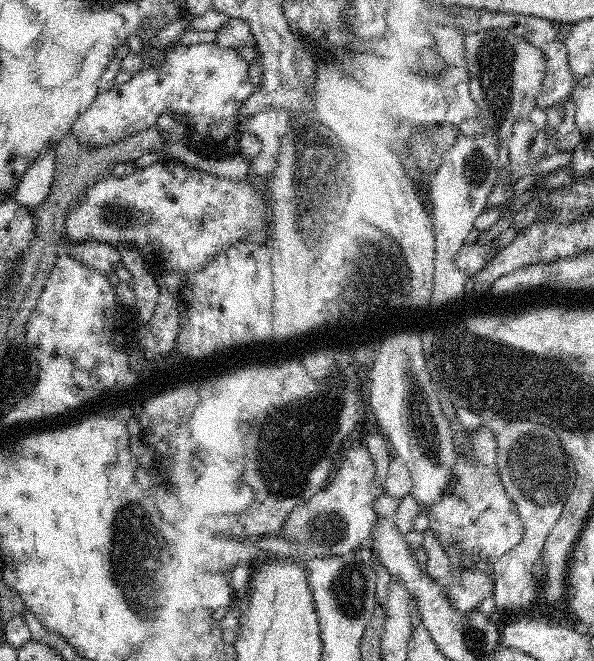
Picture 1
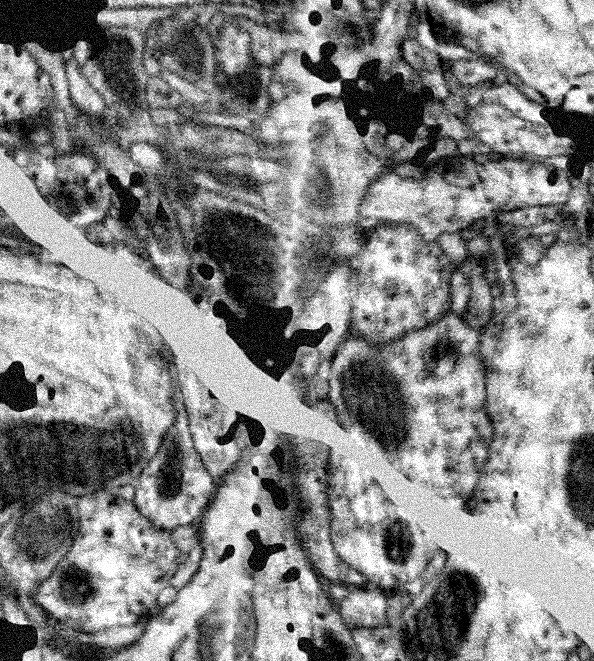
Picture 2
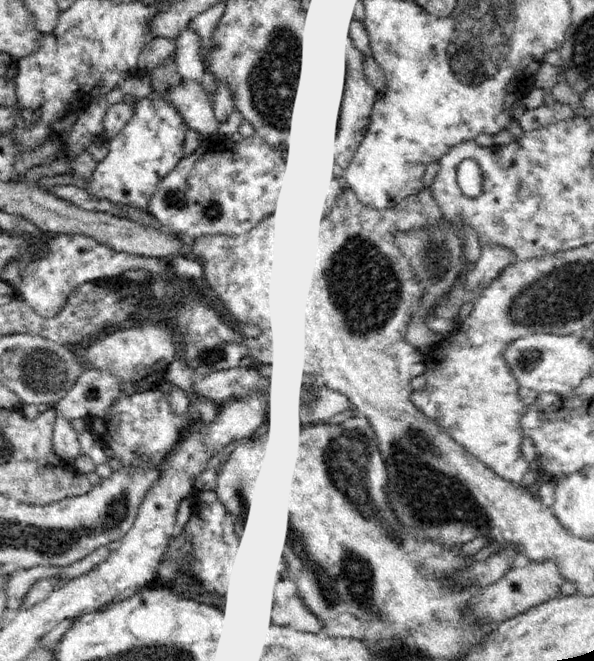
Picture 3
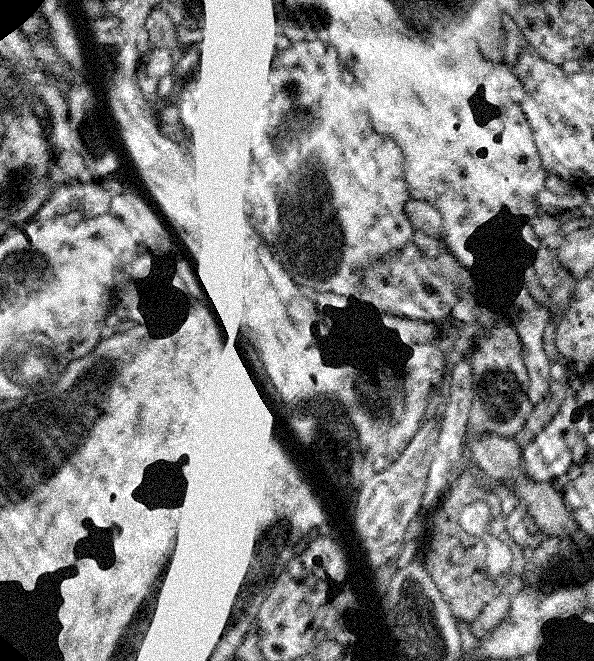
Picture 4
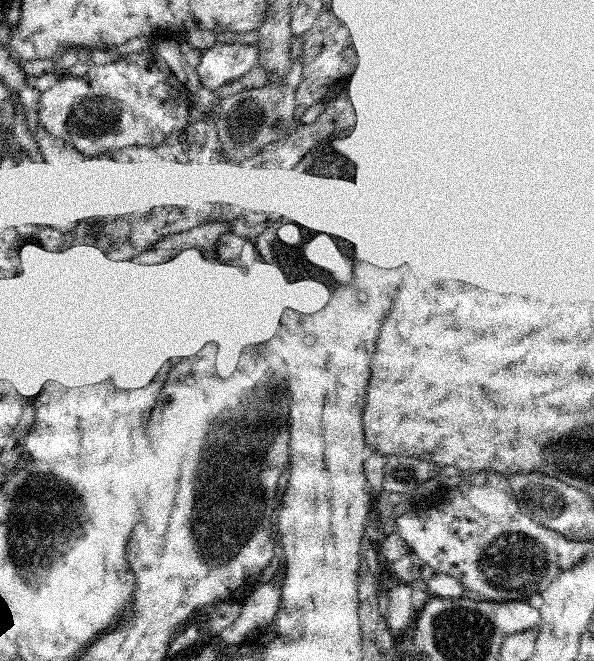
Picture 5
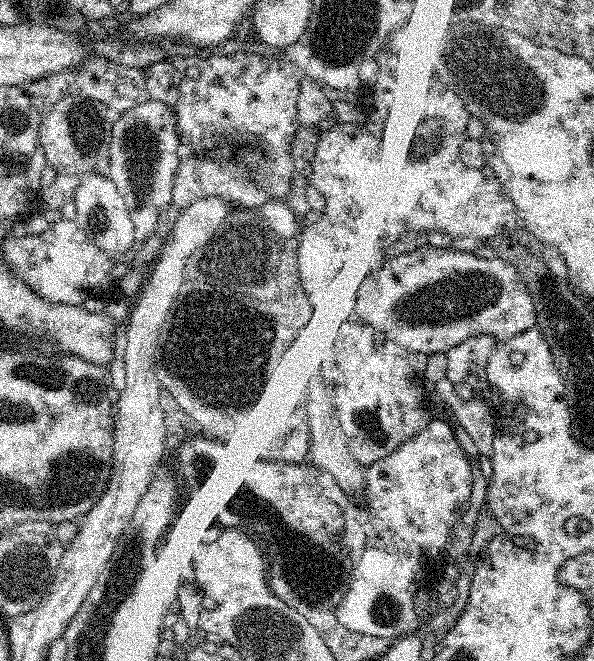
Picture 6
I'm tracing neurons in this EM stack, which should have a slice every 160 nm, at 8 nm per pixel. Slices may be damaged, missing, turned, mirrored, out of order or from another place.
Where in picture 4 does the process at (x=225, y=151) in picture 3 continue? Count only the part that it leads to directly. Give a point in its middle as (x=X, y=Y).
(x=408, y=284)

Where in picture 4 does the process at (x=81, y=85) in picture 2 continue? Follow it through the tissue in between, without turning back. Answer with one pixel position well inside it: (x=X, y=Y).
(x=389, y=501)

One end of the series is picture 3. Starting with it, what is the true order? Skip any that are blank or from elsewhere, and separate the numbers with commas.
3, 6, 1, 2, 4, 5

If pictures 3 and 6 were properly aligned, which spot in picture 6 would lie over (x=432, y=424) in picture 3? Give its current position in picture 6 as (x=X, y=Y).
(x=71, y=317)

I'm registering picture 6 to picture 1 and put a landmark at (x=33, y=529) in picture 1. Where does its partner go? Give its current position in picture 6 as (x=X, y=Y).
(x=555, y=646)

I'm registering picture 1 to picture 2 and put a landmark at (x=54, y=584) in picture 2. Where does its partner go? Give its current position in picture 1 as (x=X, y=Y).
(x=523, y=520)

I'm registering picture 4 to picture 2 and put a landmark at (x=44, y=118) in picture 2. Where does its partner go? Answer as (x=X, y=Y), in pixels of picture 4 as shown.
(x=345, y=640)

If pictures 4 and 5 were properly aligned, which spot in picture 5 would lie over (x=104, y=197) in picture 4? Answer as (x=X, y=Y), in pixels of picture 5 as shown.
(x=410, y=567)

